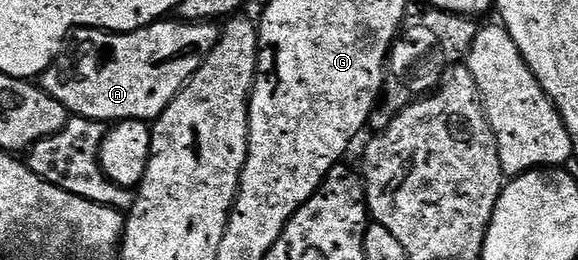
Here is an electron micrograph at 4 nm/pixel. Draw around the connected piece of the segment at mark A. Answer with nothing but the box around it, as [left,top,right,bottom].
[39,21,220,125]

